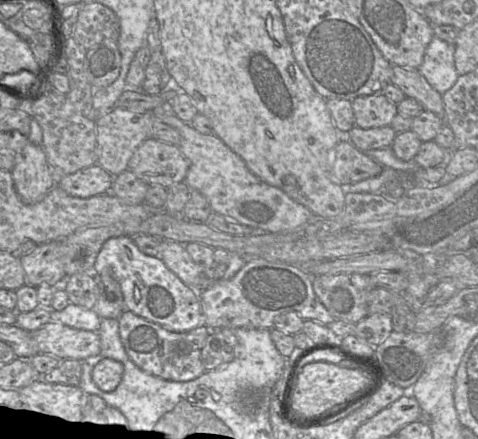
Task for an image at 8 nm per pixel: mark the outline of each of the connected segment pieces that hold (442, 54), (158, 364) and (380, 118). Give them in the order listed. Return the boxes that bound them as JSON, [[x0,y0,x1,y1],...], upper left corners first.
[[418,37,459,95],[119,310,211,382],[351,94,397,129]]

